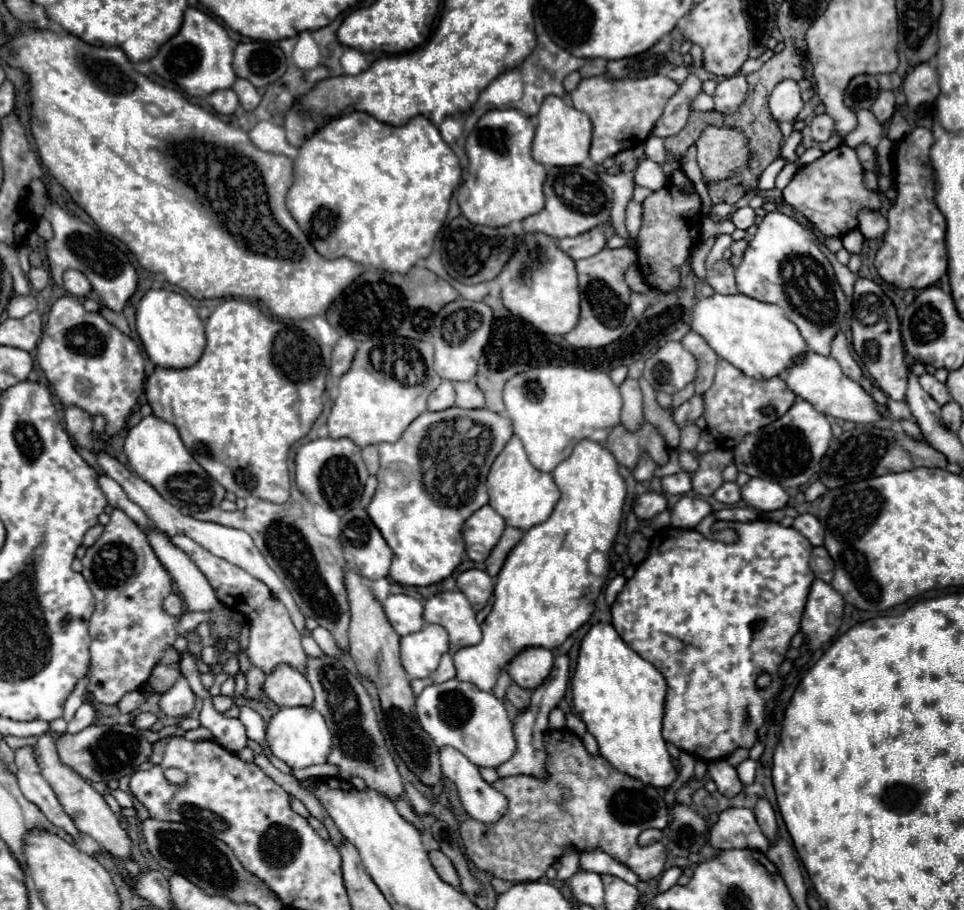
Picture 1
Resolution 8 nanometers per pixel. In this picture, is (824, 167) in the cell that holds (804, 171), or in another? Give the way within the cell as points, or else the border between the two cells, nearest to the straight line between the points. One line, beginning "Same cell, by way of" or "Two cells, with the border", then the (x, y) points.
Same cell, by way of (813, 168)

